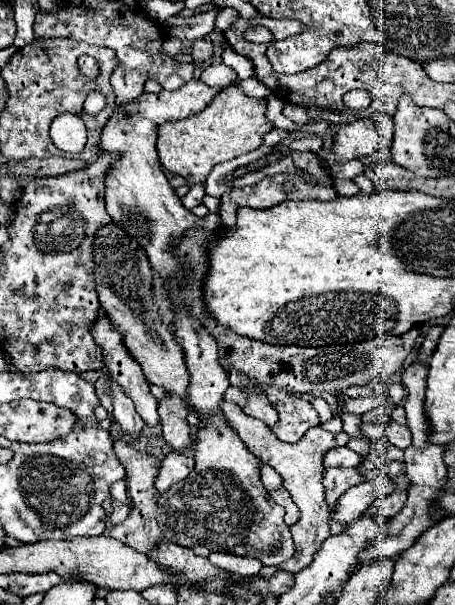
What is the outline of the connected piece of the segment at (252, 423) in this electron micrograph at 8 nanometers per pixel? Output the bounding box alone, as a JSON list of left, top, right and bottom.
[221,400,349,512]

